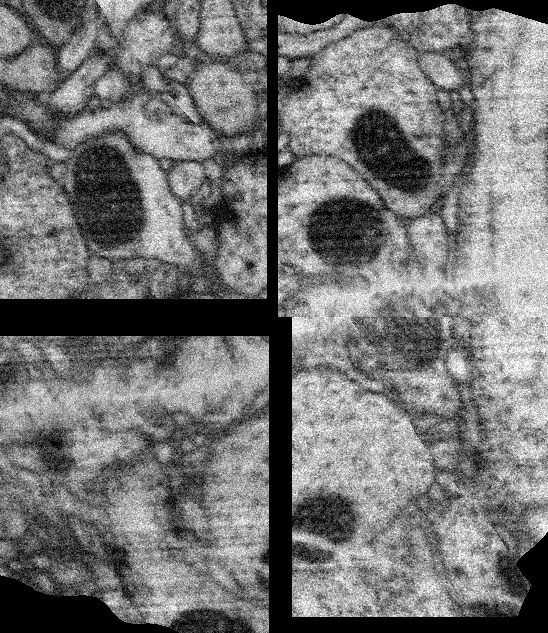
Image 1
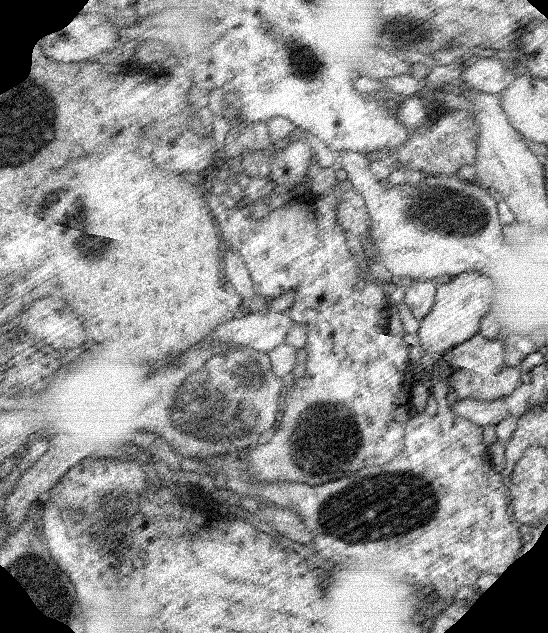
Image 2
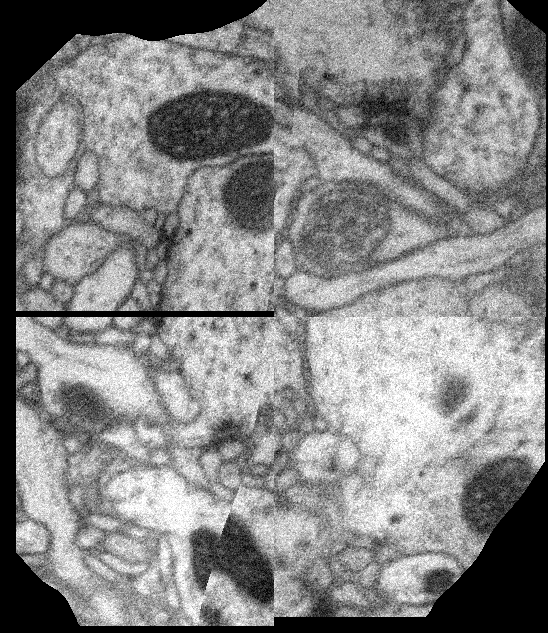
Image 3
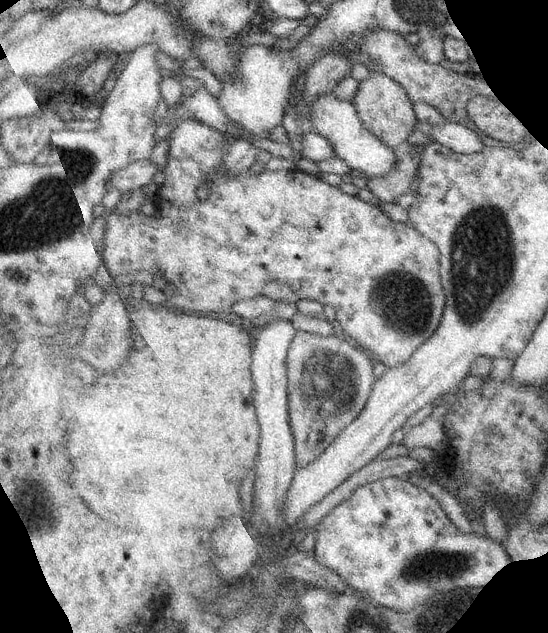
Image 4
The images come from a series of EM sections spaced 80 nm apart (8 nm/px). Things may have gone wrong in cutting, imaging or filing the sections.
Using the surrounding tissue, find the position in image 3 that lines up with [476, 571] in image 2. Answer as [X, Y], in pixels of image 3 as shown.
[122, 56]

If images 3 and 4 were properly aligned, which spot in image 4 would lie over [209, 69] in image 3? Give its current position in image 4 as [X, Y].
[530, 284]

